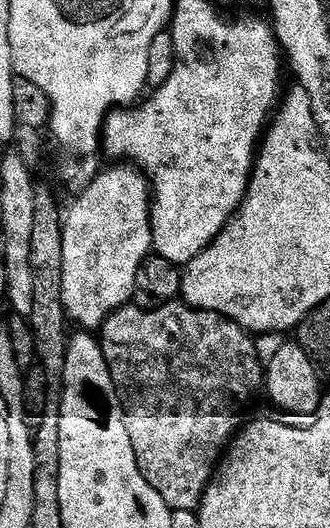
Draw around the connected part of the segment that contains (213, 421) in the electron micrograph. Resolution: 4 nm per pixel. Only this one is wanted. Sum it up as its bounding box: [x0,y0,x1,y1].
[101,300,265,511]

